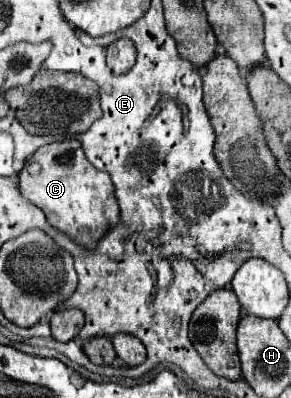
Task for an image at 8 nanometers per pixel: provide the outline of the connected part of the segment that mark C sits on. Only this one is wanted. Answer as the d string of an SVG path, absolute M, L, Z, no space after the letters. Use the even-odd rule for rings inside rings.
M62 140L42 146L30 160L38 162L40 170L30 174L26 168L20 172L20 192L26 200L40 206L46 220L64 234L86 248L94 248L106 230L118 224L118 204L114 186L106 172L96 170L84 156L78 140ZM72 158L72 160L60 160Z

